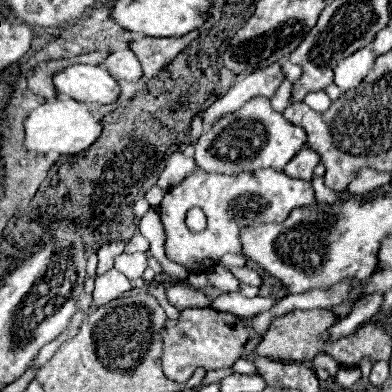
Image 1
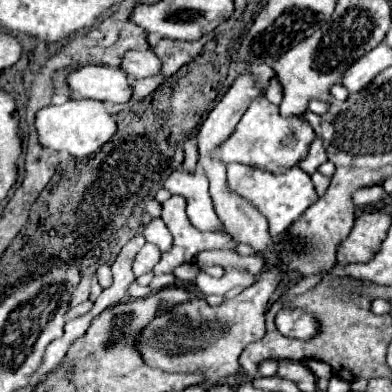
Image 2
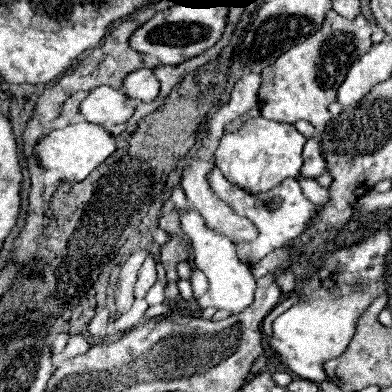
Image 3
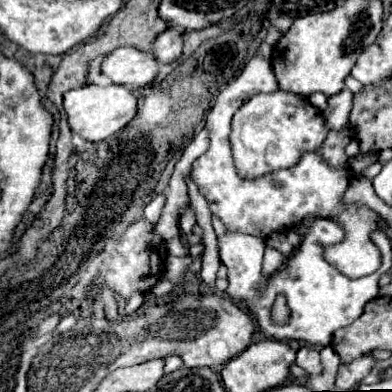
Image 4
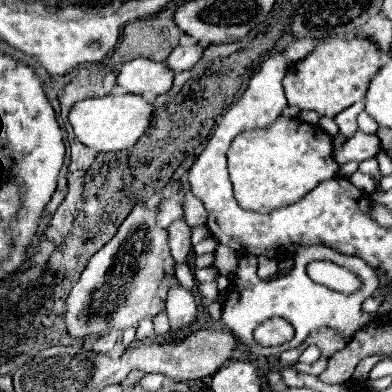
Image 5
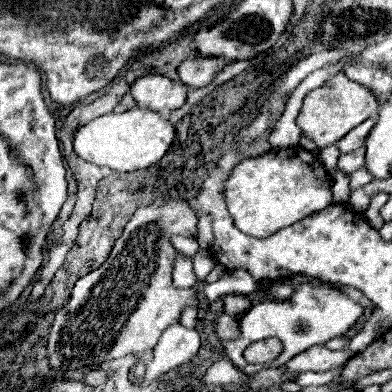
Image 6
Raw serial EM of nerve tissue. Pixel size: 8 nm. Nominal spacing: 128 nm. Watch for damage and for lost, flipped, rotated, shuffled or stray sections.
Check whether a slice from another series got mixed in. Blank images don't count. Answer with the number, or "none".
none

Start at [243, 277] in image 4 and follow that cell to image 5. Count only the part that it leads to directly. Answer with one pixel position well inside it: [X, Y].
[248, 302]

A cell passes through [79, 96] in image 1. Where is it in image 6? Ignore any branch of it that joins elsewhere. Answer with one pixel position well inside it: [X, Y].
[154, 91]

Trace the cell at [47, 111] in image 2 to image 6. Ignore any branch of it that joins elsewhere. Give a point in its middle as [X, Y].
[131, 141]

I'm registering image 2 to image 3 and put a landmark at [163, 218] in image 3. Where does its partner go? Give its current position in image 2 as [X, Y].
[172, 198]

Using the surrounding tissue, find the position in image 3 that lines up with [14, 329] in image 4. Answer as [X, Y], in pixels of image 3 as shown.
[9, 369]

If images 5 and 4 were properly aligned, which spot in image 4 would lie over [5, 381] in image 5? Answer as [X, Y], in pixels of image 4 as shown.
[11, 372]

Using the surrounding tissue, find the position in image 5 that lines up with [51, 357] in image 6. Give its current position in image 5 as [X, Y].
[57, 340]

